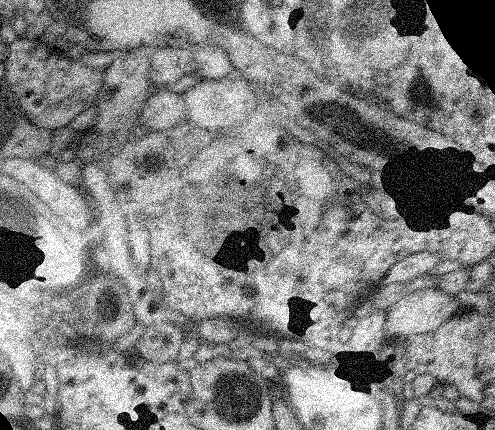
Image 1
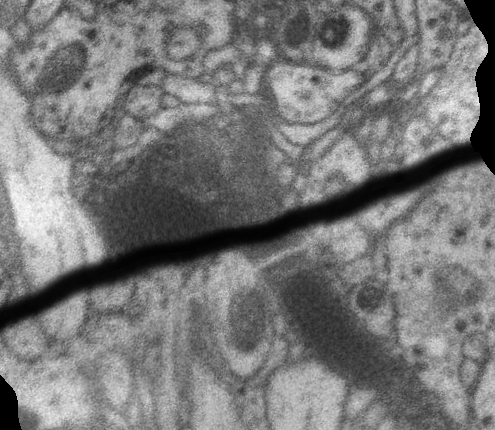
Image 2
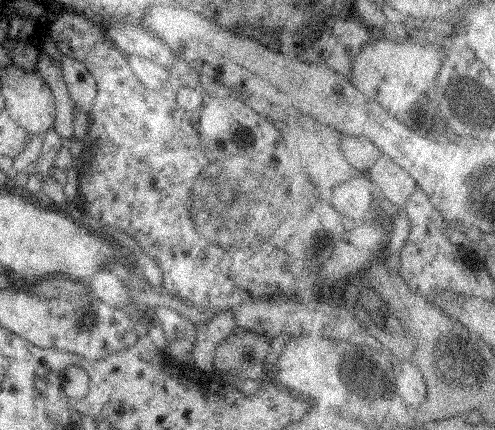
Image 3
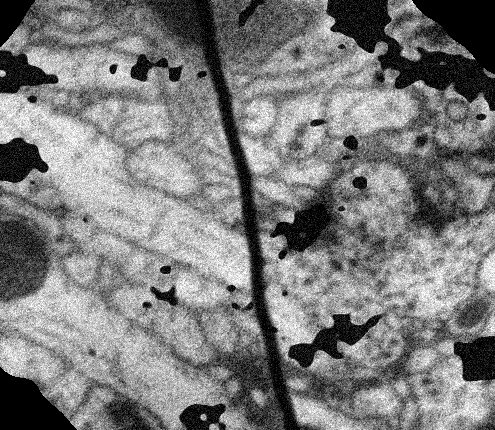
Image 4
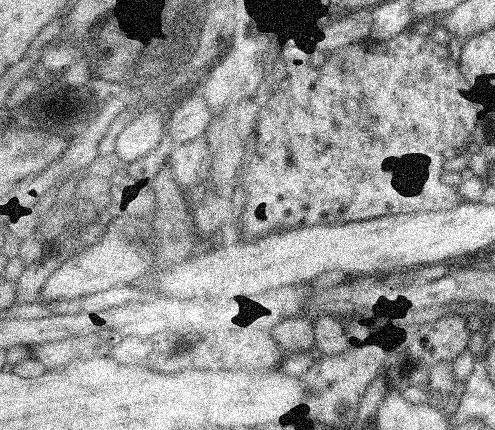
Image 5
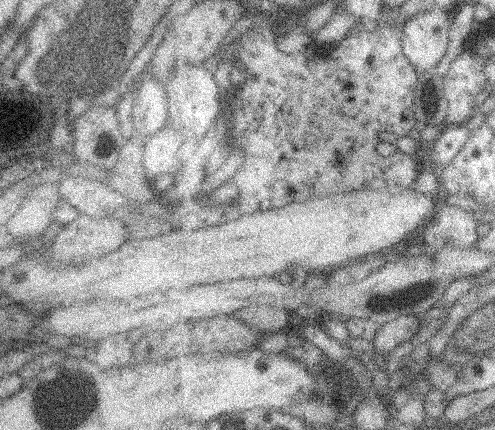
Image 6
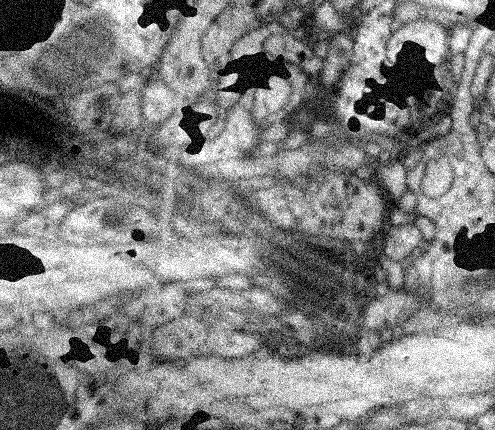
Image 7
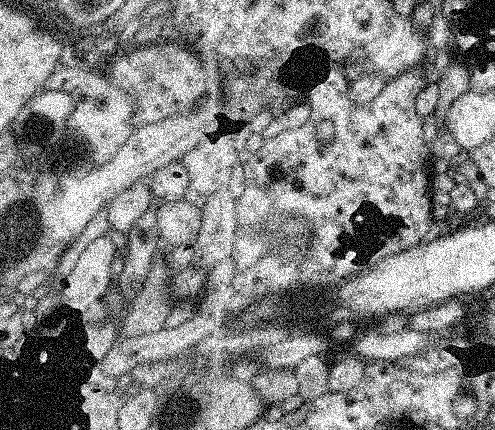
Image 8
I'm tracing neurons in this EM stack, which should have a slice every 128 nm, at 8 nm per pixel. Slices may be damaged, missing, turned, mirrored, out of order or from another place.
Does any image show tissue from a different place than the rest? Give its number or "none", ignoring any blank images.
none

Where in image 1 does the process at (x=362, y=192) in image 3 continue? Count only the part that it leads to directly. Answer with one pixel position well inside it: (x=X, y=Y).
(x=163, y=110)

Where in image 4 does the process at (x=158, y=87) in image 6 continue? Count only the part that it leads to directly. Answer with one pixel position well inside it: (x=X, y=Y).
(x=258, y=116)

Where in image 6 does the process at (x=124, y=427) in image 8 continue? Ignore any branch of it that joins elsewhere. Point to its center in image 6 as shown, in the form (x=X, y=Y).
(x=117, y=350)

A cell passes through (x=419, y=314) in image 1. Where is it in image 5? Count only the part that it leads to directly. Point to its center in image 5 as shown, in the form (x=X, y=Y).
(x=485, y=62)

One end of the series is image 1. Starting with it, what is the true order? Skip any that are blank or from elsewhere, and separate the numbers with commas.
1, 3, 8, 5, 6, 4, 7, 2

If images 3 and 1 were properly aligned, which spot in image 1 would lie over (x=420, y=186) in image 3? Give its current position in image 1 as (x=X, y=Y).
(x=159, y=47)

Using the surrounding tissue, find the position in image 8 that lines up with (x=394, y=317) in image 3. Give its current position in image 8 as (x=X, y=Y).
(x=134, y=362)

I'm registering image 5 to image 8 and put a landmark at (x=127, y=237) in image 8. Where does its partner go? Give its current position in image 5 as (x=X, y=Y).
(x=127, y=176)

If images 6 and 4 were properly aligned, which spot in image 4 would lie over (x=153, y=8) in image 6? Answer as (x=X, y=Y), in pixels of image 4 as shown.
(x=318, y=58)

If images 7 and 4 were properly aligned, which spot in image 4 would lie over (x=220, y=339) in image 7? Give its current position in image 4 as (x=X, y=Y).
(x=205, y=343)

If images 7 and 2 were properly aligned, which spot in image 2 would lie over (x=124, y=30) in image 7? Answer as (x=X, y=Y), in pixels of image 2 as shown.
(x=424, y=260)

